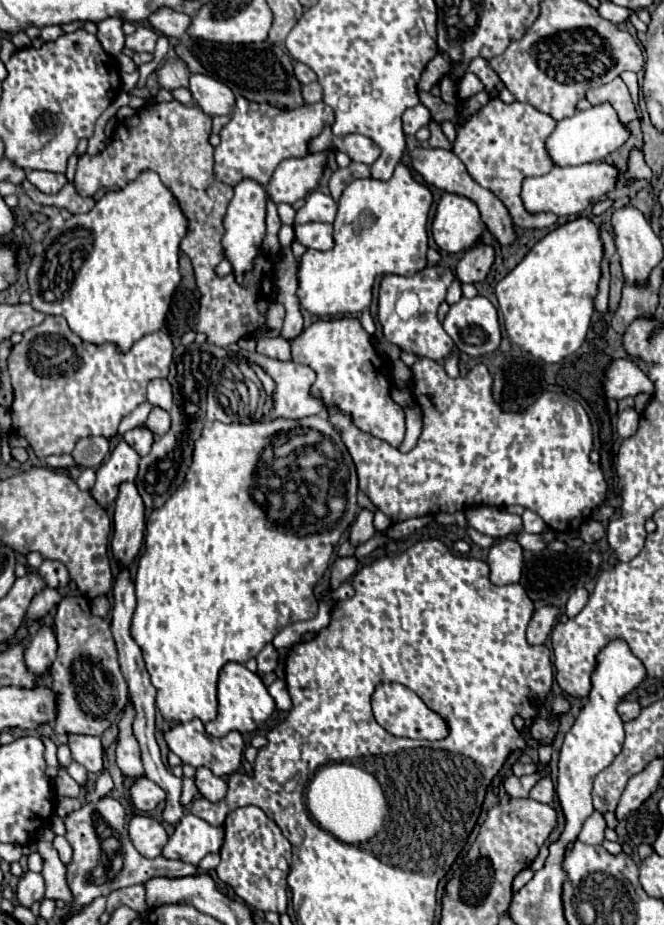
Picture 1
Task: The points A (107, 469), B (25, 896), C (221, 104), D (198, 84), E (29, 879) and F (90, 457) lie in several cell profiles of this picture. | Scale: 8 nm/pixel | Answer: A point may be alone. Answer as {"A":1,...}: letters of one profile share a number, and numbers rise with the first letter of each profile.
{"A":1,"B":2,"C":3,"D":3,"E":2,"F":4}

